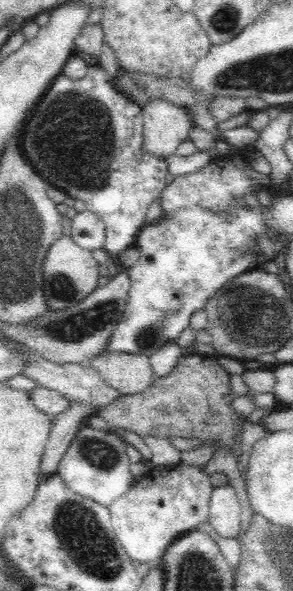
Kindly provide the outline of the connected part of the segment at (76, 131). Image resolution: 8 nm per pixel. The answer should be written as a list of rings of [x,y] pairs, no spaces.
[[[90,66],[88,73],[82,79],[70,79],[64,74],[56,75],[56,79],[52,79],[47,91],[33,105],[33,108],[26,116],[26,121],[23,122],[22,133],[20,135],[20,146],[22,152],[28,159],[28,162],[40,172],[47,182],[50,182],[54,187],[64,190],[70,198],[82,200],[86,203],[86,208],[94,212],[105,223],[105,242],[103,248],[109,253],[109,256],[115,260],[118,265],[120,253],[134,245],[136,236],[140,228],[146,224],[146,211],[154,202],[161,197],[162,191],[168,185],[166,177],[168,177],[168,168],[166,159],[160,159],[155,155],[150,155],[143,151],[143,111],[140,105],[134,103],[124,93],[120,93],[113,85],[112,80],[108,79],[106,73],[98,66]]]

